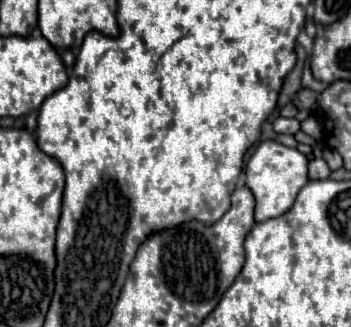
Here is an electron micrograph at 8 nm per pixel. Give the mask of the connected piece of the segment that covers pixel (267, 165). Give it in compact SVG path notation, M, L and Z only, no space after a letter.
M275 140L261 142L245 166L245 186L255 196L255 220L265 222L285 214L307 182L307 158L297 148L287 148Z

